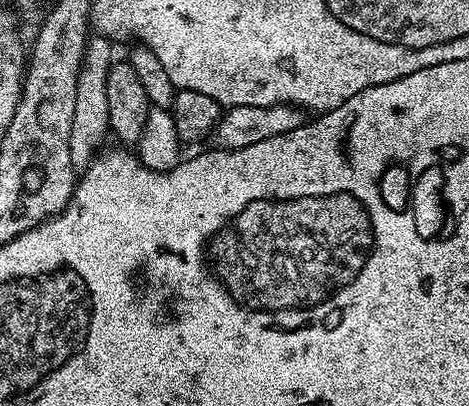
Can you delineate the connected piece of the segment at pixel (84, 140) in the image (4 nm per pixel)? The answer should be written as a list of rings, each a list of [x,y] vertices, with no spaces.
[[[92,37],[83,54],[83,63],[77,76],[77,101],[73,103],[73,128],[69,128],[69,156],[75,161],[76,171],[86,171],[97,151],[109,138],[109,100],[105,97],[105,83],[109,80],[109,68],[117,61],[116,43],[109,38]]]

